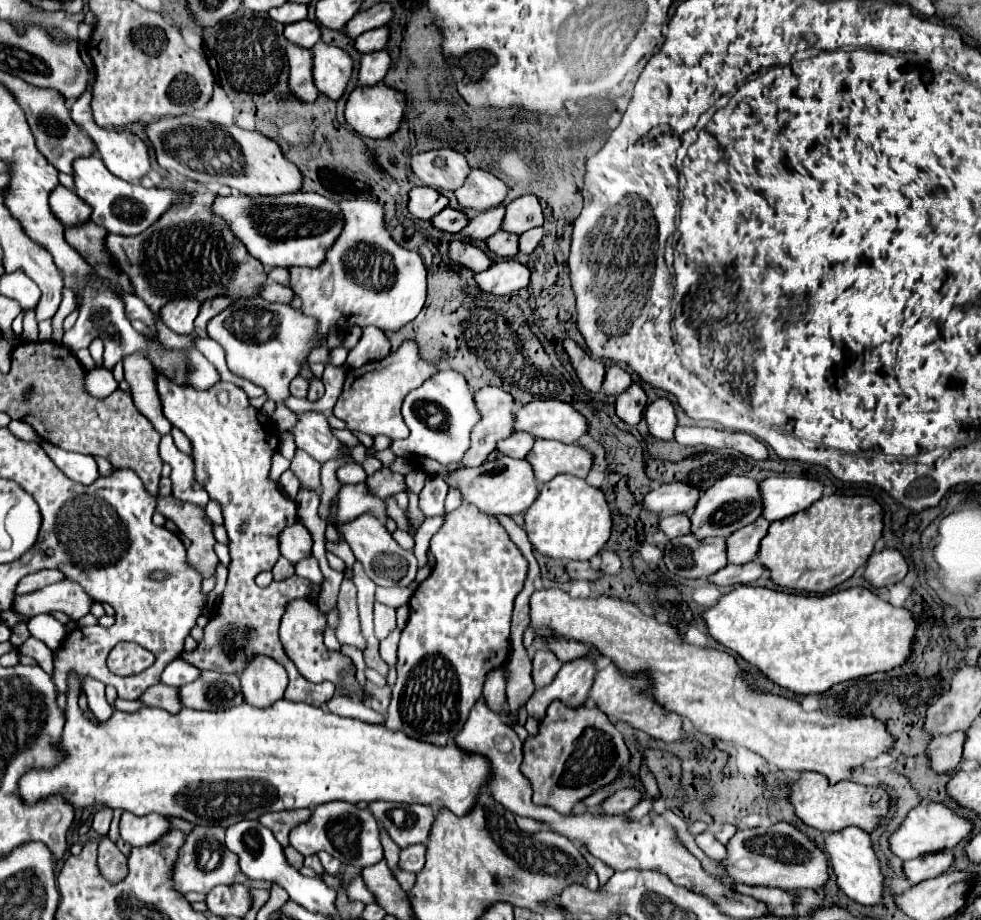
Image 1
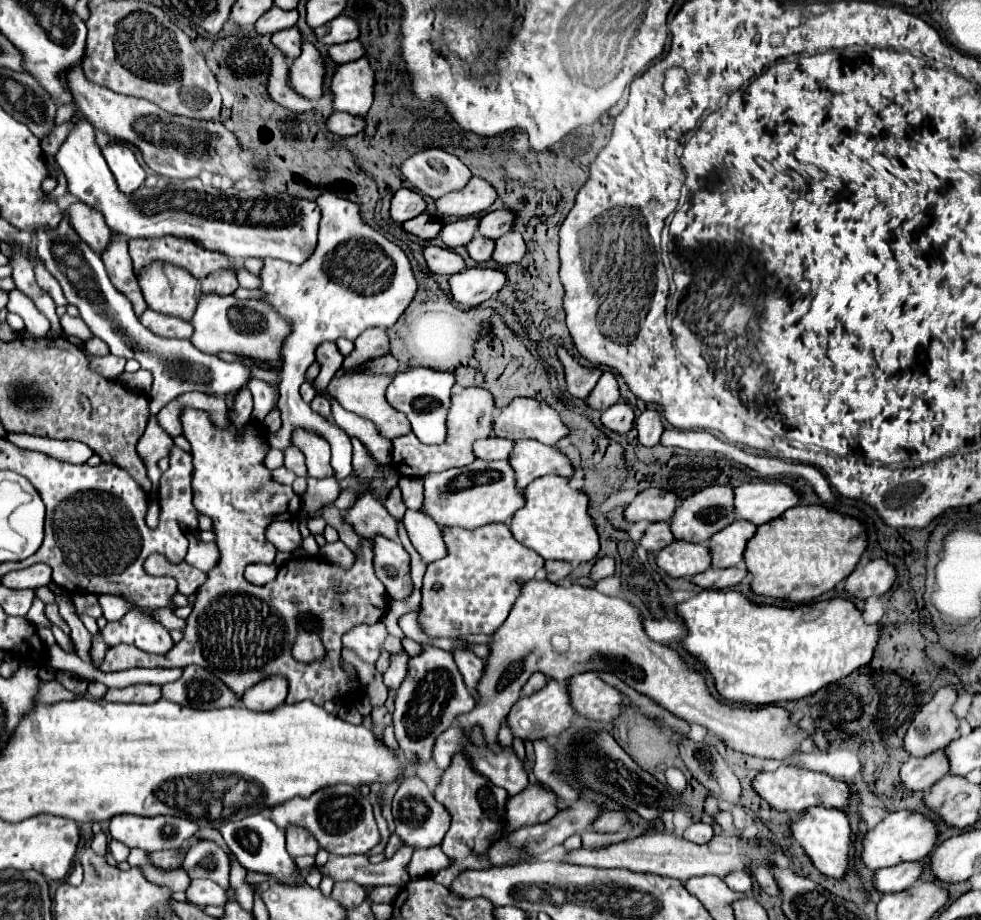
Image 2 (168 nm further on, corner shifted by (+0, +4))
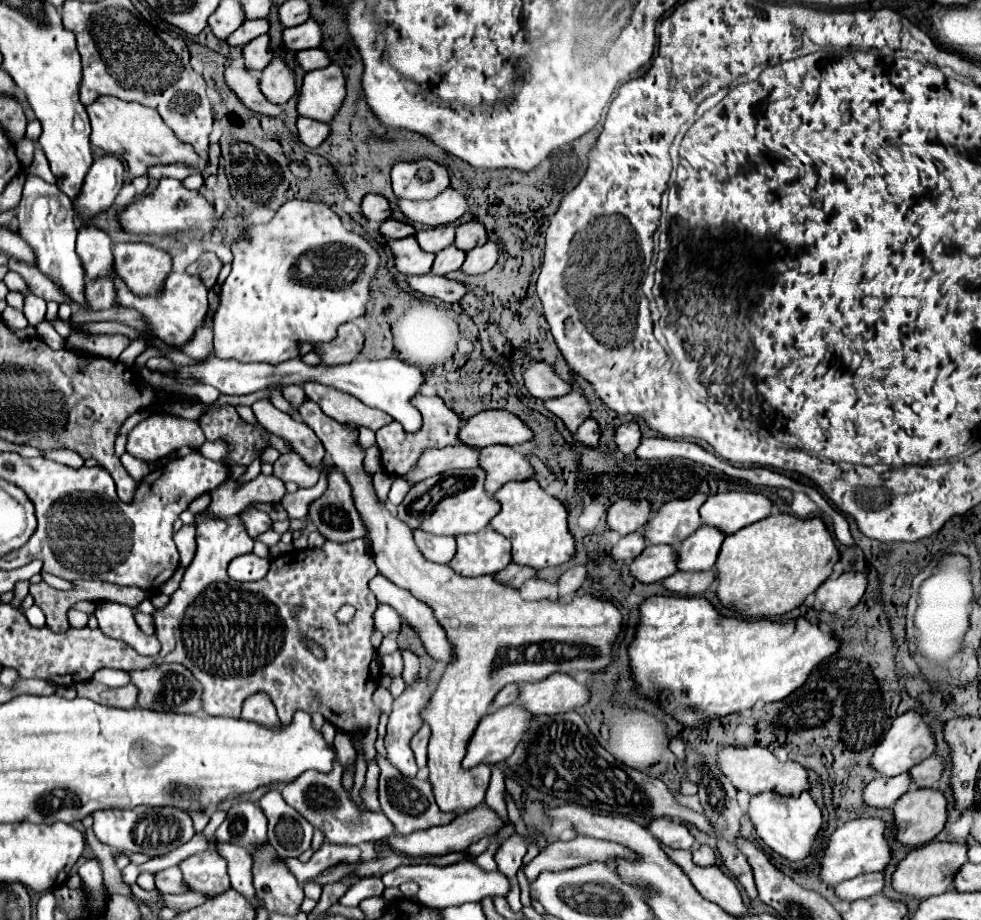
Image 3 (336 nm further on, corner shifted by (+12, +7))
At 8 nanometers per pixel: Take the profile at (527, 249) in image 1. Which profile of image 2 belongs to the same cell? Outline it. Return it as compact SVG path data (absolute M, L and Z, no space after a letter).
M514 230L496 240L496 250L494 250L492 260L500 266L506 266L512 262L520 262L524 254L526 254L526 242L522 234Z

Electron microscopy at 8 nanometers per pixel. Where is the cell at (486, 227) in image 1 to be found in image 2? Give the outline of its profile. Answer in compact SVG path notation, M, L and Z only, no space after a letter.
M468 216L468 218L460 218L456 222L448 222L442 232L440 238L444 242L444 246L448 248L458 248L458 246L466 246L474 234L478 232L476 226L480 224L480 216Z

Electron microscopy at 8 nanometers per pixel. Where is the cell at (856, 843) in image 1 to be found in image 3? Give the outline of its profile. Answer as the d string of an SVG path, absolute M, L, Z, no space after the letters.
M764 791L762 795L754 795L750 797L748 817L756 825L756 835L764 841L764 845L790 861L800 861L810 855L812 843L822 825L822 813L808 791L804 791L800 797L782 795L776 791Z

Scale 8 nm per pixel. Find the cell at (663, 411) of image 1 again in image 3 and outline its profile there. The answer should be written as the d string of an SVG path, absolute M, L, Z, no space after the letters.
M624 423L616 429L616 435L614 435L614 441L616 441L616 447L618 451L622 451L624 455L630 455L636 451L636 447L640 445L640 427L638 423Z

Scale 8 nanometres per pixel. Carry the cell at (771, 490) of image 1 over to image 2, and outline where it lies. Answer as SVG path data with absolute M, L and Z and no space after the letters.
M760 480L756 484L748 482L738 486L734 500L740 518L754 522L756 526L762 526L782 516L788 508L800 504L802 492L780 480Z

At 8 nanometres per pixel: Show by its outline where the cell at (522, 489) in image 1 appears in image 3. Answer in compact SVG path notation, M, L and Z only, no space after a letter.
M476 467L446 471L412 485L406 499L398 505L398 519L402 519L410 529L428 531L432 535L458 537L486 529L498 511L500 505L484 491L484 471Z

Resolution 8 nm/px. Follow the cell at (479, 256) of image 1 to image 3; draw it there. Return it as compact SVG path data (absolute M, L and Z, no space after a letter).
M408 235L404 239L396 239L390 243L390 249L394 253L394 265L404 275L422 275L430 271L434 263L432 253L424 253L420 245L416 243L414 235Z

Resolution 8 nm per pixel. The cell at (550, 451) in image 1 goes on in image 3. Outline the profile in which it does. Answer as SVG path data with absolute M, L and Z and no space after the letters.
M492 445L480 451L480 467L486 473L484 489L494 495L508 481L524 481L532 477L532 467L524 455L508 445Z

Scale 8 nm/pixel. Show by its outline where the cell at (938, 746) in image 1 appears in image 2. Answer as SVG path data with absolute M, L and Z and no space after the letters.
M944 750L928 754L928 758L908 758L900 770L902 784L908 790L928 790L944 774L948 774L948 758L944 758Z

